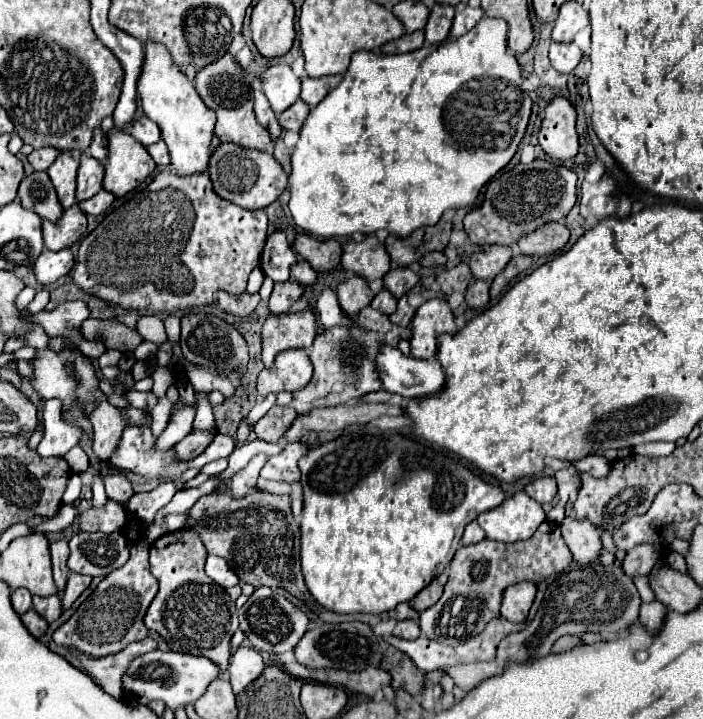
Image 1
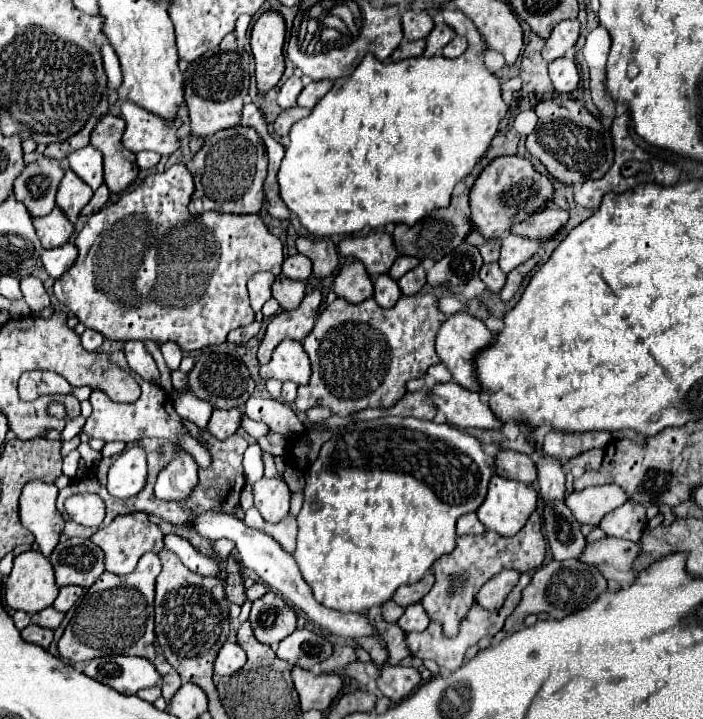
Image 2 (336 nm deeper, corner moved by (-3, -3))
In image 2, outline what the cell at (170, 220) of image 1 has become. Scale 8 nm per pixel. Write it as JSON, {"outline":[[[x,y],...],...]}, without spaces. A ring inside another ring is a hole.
{"outline":[[[173,164],[163,174],[157,172],[147,176],[118,201],[91,214],[75,238],[79,253],[75,264],[59,280],[55,280],[53,292],[57,300],[63,302],[81,324],[97,330],[109,340],[151,340],[157,346],[175,342],[183,352],[223,344],[231,330],[251,324],[255,320],[255,312],[249,306],[247,280],[255,272],[263,270],[279,276],[283,264],[283,244],[267,230],[259,214],[237,216],[205,212],[195,220],[197,230],[183,228],[185,224],[193,224],[187,210],[191,194],[191,172],[185,164]]]}

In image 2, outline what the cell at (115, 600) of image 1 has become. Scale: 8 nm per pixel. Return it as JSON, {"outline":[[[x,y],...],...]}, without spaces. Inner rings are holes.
{"outline":[[[147,552],[139,558],[137,568],[127,576],[101,574],[97,582],[85,592],[81,604],[75,610],[75,616],[69,620],[61,640],[59,656],[67,662],[87,662],[99,656],[141,656],[149,662],[155,662],[155,626],[153,626],[153,594],[155,578],[161,572],[159,556]]]}

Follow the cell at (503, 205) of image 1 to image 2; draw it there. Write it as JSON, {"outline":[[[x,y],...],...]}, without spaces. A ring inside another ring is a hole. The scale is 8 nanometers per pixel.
{"outline":[[[499,156],[483,168],[471,188],[471,222],[487,238],[501,238],[513,224],[529,218],[537,210],[545,208],[553,198],[551,180],[539,174],[529,160],[521,156]]]}

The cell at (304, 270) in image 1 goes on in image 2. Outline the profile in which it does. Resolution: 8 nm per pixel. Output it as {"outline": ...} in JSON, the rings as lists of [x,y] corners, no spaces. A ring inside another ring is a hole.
{"outline":[[[301,254],[287,256],[283,262],[283,274],[291,280],[307,280],[311,276],[311,260]]]}

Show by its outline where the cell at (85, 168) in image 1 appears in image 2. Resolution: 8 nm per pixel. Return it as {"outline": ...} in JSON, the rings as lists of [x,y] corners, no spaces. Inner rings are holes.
{"outline":[[[93,146],[79,148],[67,156],[69,168],[87,182],[93,190],[97,190],[103,184],[103,156]]]}

